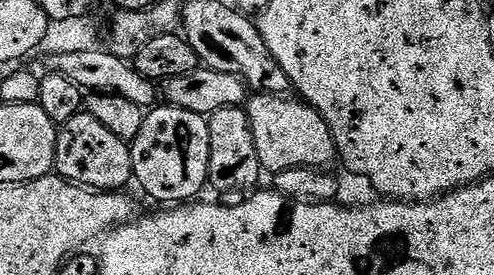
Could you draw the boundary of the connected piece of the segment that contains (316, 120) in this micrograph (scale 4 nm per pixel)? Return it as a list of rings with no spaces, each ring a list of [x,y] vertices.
[[[251,94],[244,106],[252,125],[252,137],[256,141],[256,153],[262,162],[263,172],[277,173],[297,167],[325,168],[326,163],[335,162],[334,138],[316,108],[301,98],[286,99],[285,94]]]

